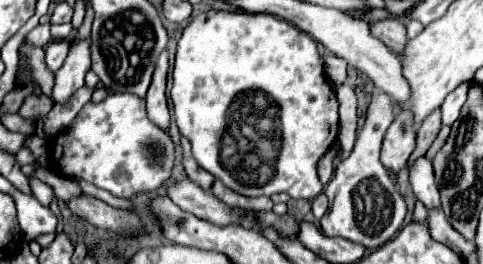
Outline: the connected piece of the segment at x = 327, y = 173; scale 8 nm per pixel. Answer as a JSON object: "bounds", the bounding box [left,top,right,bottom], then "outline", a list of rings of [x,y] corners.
{"bounds":[318,141,340,185],"outline":[[[336,141],[326,153],[324,153],[324,157],[320,159],[320,163],[318,163],[318,171],[320,171],[320,179],[322,179],[322,183],[326,185],[328,181],[330,181],[330,177],[332,177],[332,171],[334,171],[334,159],[336,159],[336,153],[340,151],[340,141]]]}

